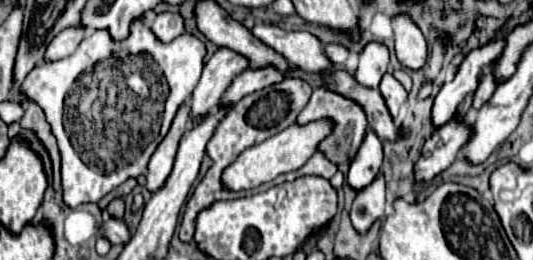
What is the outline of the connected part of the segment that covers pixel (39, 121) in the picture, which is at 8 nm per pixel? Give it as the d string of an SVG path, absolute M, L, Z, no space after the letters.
M34 102L24 104L24 108L26 108L26 114L20 120L20 126L32 130L38 136L38 140L44 144L44 148L48 150L50 160L52 160L52 172L54 172L54 190L60 190L60 154L58 154L56 138L54 134L50 134L50 126L46 126L46 118L42 110L34 106Z

